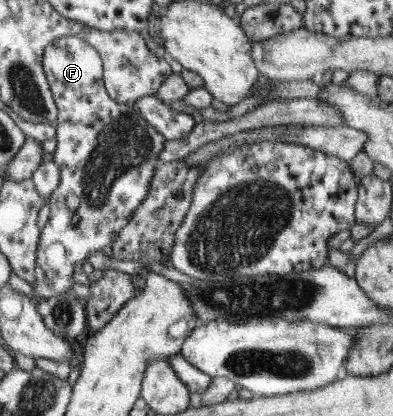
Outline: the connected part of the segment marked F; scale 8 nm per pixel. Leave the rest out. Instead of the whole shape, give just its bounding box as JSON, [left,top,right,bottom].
[30,35,166,302]

